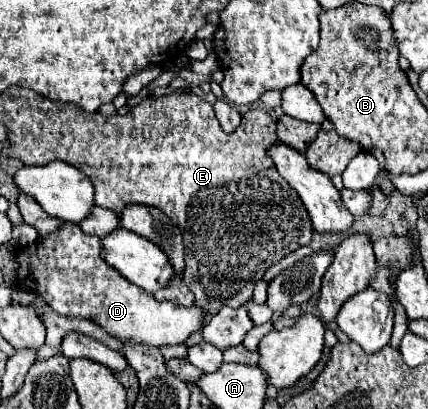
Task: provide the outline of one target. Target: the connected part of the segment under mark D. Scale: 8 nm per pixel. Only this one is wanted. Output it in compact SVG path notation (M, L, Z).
M62 223L62 227L50 233L48 237L22 247L16 253L16 263L18 263L16 269L18 287L40 293L56 313L76 319L88 319L120 341L136 341L140 345L150 345L150 347L178 345L184 343L184 339L188 339L192 331L198 331L206 317L196 305L186 309L180 305L172 305L170 301L156 301L142 287L130 283L124 275L120 275L114 267L110 267L102 259L102 241L96 235L84 233L76 223Z

